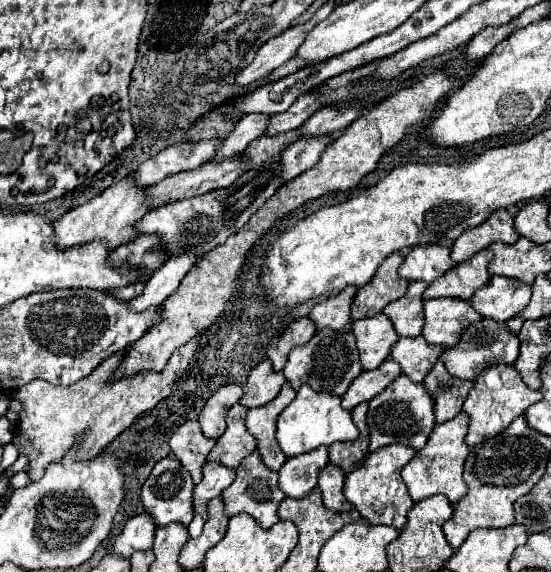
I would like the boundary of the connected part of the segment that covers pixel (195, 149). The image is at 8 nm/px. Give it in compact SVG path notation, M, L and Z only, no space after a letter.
M217 137L209 139L205 143L183 141L183 143L169 145L139 165L139 169L135 171L137 183L143 187L149 187L169 175L197 169L199 165L213 159L219 145L221 145L221 139L217 139Z

